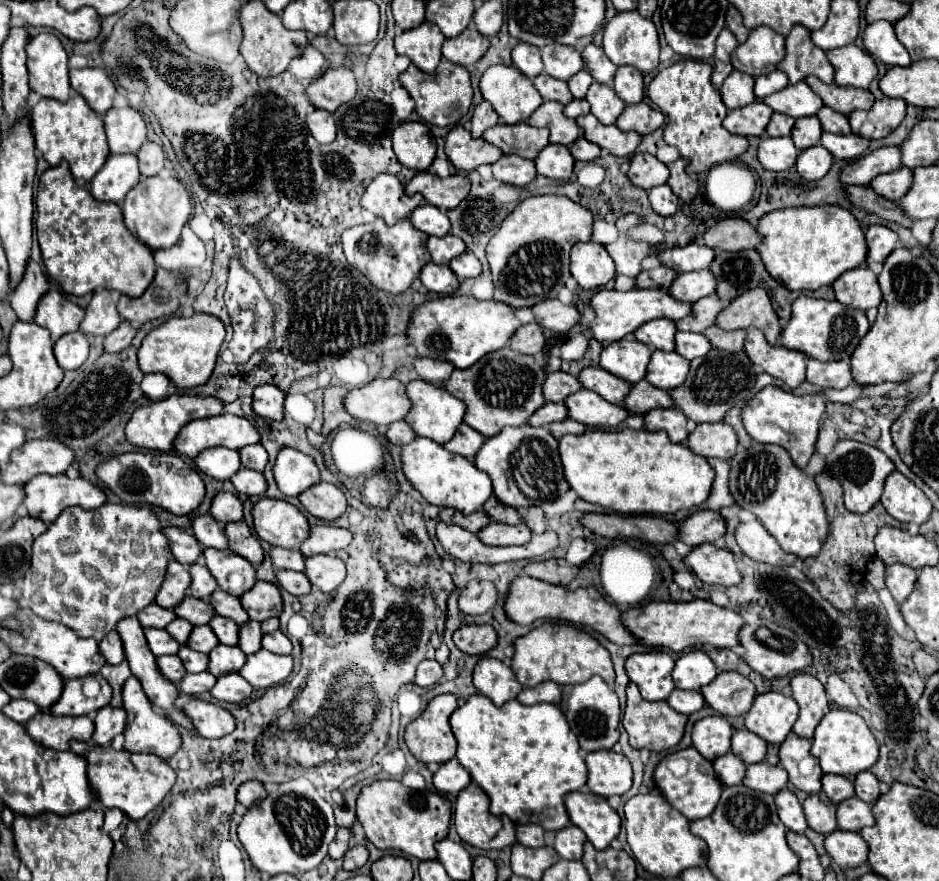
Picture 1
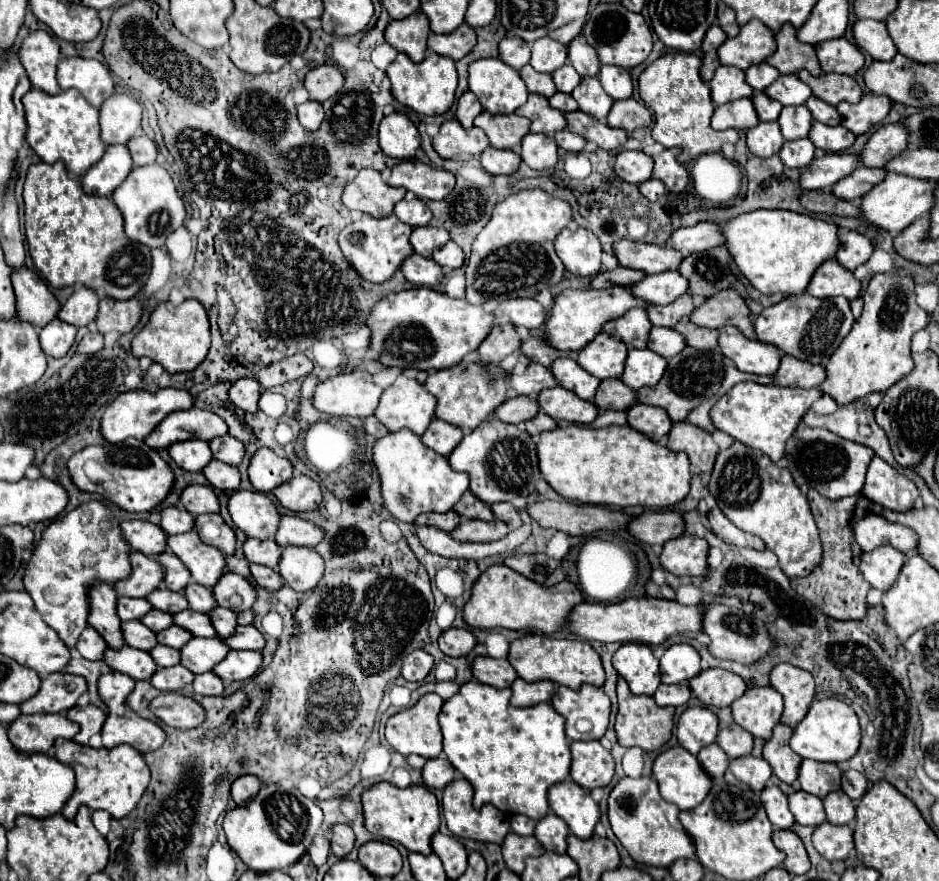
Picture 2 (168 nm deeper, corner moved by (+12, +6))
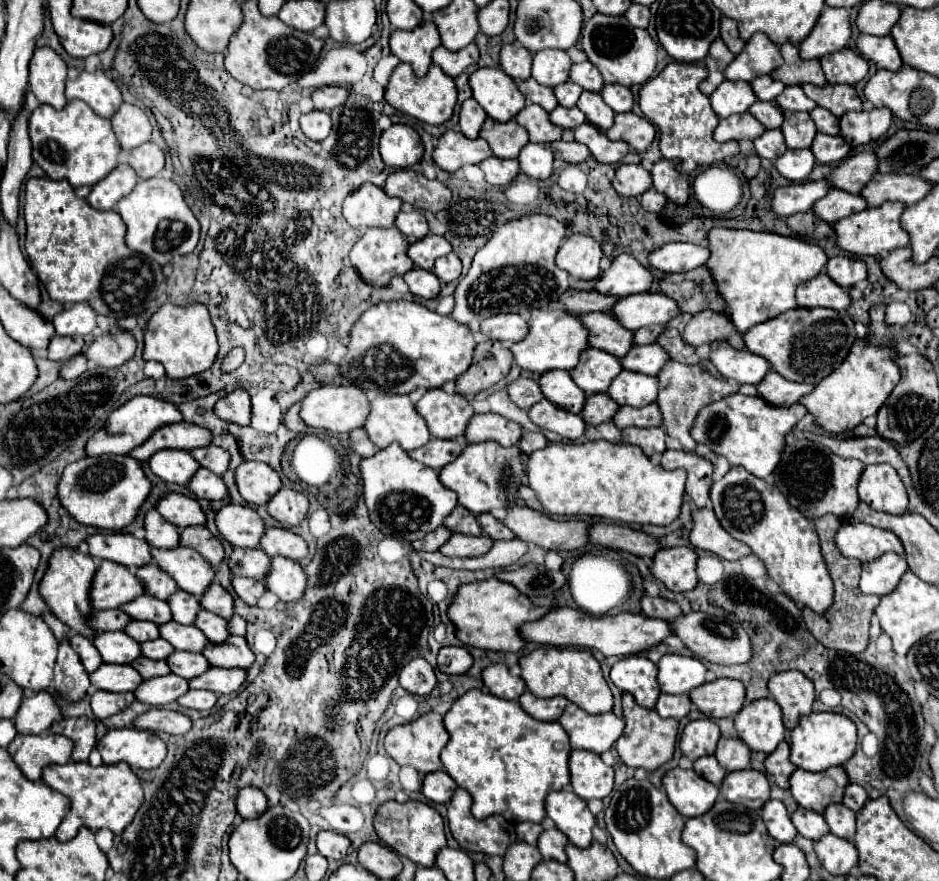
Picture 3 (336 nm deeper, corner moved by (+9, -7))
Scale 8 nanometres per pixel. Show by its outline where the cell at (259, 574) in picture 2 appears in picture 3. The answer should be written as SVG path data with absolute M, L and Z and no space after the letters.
M232 577L232 587L236 591L236 595L246 601L248 605L256 605L258 597L266 591L264 581L258 579L248 579L248 577Z

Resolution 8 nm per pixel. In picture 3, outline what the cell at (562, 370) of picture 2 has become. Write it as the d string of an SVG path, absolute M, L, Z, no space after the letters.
M554 369L550 373L542 373L538 379L538 385L544 399L548 399L556 407L562 407L570 413L580 413L582 403L586 403L586 393L576 387L568 371Z

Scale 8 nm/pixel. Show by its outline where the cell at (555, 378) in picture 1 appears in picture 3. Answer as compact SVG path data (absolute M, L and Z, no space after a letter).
M516 379L508 385L506 391L508 391L512 403L518 405L520 409L530 409L534 403L544 399L538 383L532 379Z

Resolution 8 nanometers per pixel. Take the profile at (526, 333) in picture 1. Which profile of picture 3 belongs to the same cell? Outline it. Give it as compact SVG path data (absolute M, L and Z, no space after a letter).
M484 341L476 345L472 365L456 379L456 393L470 397L476 395L508 375L512 367L512 355L500 341Z

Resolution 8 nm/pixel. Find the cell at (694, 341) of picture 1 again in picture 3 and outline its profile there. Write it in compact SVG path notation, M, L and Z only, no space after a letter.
M642 345L642 347L632 347L630 353L626 353L626 357L620 359L622 367L634 373L646 373L646 375L658 375L658 371L664 367L664 363L668 361L668 353L656 345Z

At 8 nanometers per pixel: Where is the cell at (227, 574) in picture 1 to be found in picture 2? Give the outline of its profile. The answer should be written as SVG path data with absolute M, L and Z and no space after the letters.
M185 532L177 536L169 536L167 544L175 556L189 568L193 580L201 586L215 586L219 578L225 574L225 556L221 550L203 544L199 534Z

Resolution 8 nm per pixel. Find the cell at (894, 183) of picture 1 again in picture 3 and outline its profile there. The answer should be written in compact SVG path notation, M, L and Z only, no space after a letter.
M830 189L830 195L814 203L814 213L826 223L836 223L842 217L848 217L864 209L866 201L860 195L850 195L846 191L836 191L836 189Z

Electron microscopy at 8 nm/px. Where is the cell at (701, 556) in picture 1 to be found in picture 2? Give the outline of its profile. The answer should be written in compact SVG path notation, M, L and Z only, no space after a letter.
M679 536L663 544L659 560L661 566L675 576L705 576L709 570L707 552L709 544L703 538Z

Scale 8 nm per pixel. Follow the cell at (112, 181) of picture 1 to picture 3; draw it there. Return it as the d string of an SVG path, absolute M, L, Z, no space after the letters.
M118 165L106 179L92 187L88 203L100 211L114 209L114 205L134 189L136 181L138 175L130 165Z

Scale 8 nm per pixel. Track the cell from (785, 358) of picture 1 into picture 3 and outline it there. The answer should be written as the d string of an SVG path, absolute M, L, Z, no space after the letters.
M714 341L710 345L710 361L726 379L734 379L736 383L754 383L758 385L770 363L760 355L752 355L750 351L734 349L726 341Z

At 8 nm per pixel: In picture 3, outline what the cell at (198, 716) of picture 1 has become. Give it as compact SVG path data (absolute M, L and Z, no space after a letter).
M150 709L142 713L132 723L136 729L152 731L152 733L170 733L170 735L184 735L190 731L192 723L184 713L168 711L168 709Z

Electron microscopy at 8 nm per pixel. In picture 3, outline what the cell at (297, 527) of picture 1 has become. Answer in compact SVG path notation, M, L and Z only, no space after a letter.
M224 505L216 511L216 527L232 547L258 547L264 523L248 505Z

